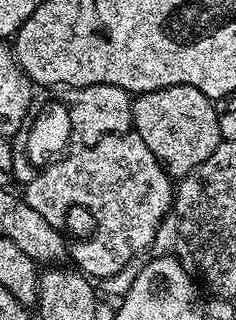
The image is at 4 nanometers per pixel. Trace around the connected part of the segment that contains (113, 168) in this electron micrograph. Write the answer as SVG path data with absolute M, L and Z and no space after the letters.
M134 130L119 132L77 149L77 152L69 151L47 166L41 167L34 180L23 189L22 195L27 204L38 210L47 222L55 226L65 223L67 211L72 206L84 206L93 212L99 230L83 241L84 257L81 258L79 267L86 270L89 277L101 282L129 267L133 263L131 260L139 252L149 251L153 247L159 224L174 208L174 180L152 153L150 146L146 146L146 142L142 142L142 138Z

